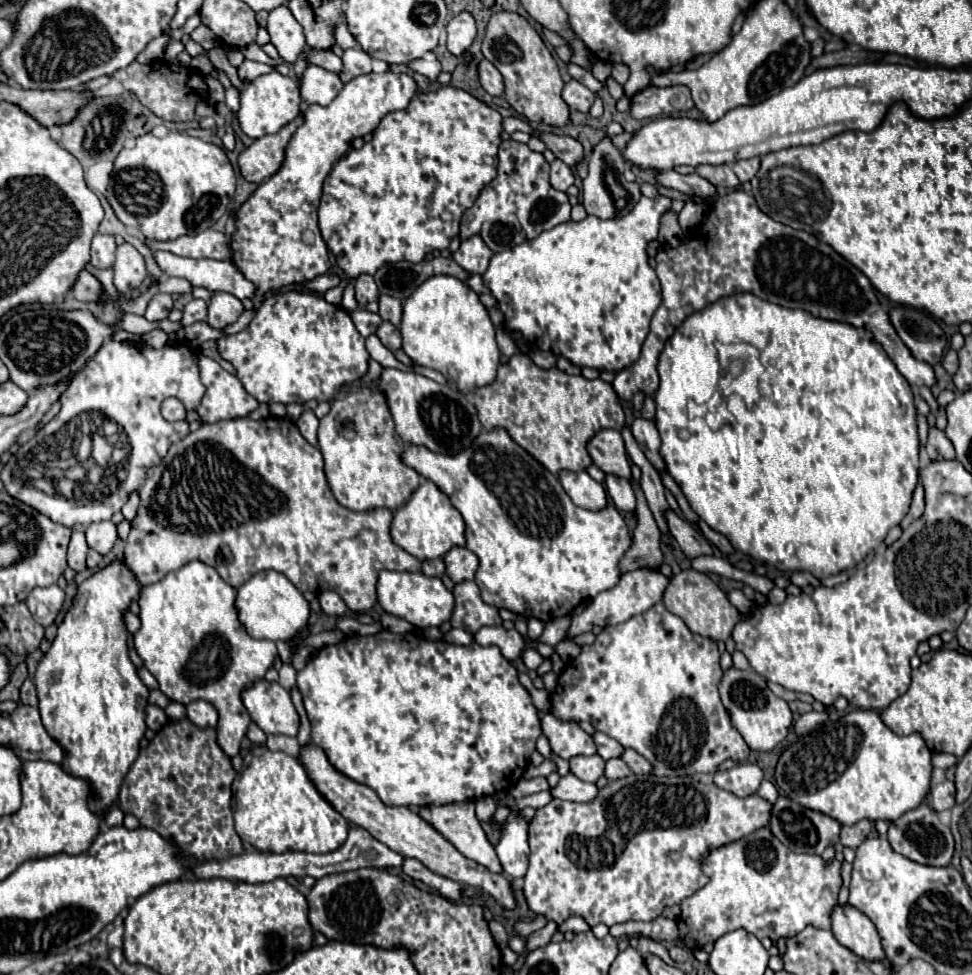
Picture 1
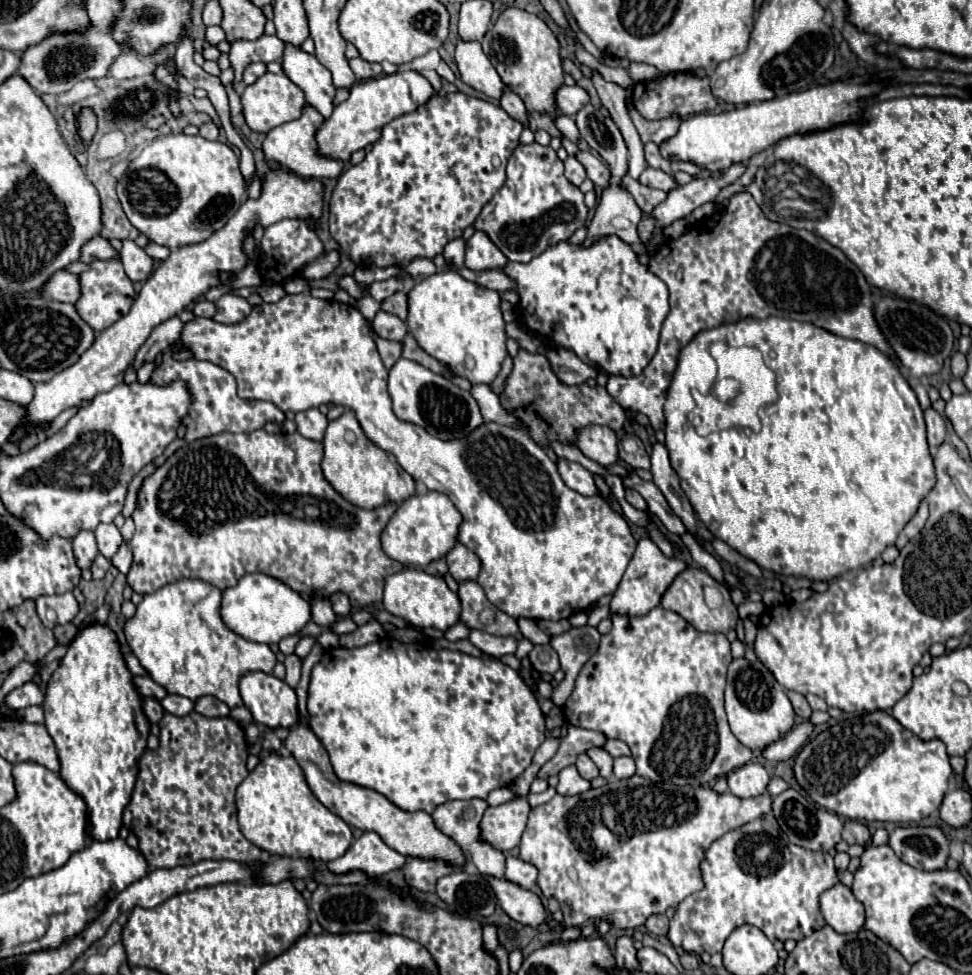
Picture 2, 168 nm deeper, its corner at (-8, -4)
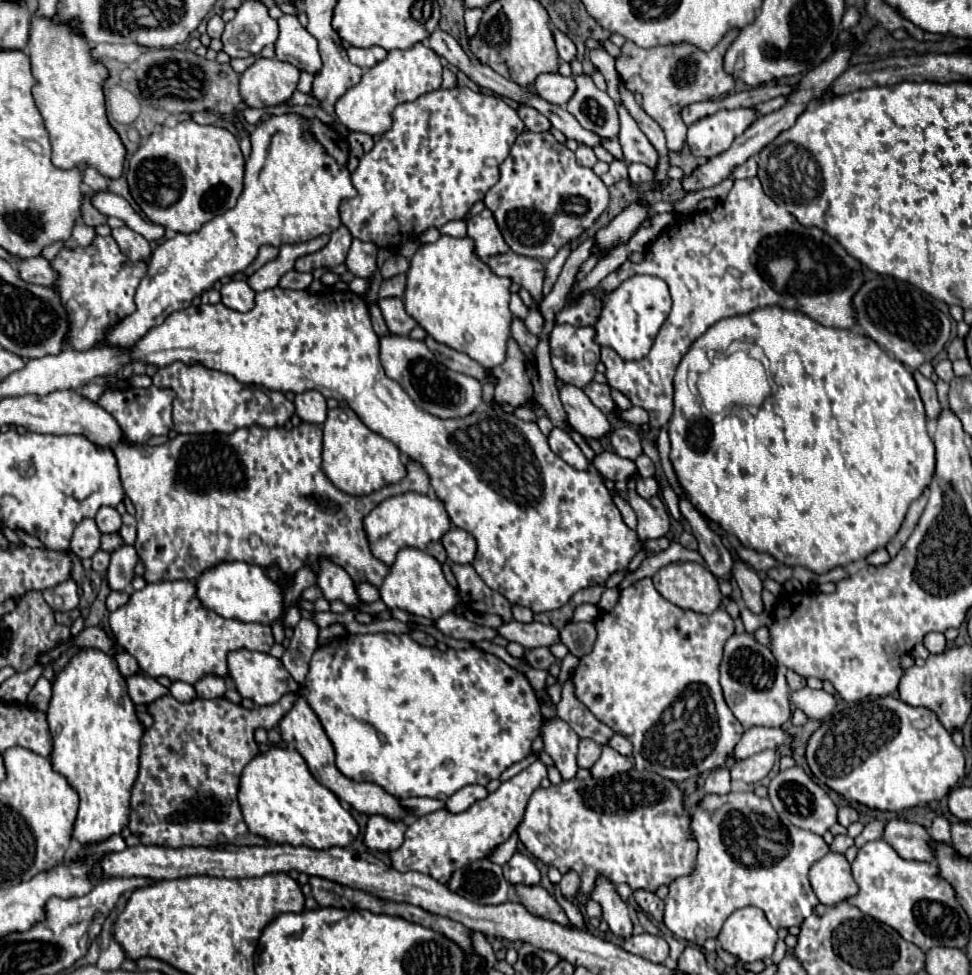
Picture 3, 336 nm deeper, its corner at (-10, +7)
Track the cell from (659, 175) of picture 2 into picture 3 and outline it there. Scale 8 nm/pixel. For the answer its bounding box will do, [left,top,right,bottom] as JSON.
[629,163,653,183]

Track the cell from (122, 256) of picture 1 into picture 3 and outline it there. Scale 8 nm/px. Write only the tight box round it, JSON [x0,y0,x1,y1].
[111,227,151,261]

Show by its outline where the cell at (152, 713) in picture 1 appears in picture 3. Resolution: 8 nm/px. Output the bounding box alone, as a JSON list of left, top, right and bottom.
[127,673,169,705]

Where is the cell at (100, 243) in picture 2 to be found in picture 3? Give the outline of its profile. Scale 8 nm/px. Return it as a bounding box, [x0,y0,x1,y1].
[65,221,95,249]

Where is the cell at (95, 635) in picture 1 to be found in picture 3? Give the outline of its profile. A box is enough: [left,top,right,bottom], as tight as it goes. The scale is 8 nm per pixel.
[47,649,143,845]

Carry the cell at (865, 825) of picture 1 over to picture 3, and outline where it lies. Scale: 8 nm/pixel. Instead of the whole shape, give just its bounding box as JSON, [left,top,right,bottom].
[837,807,859,827]

